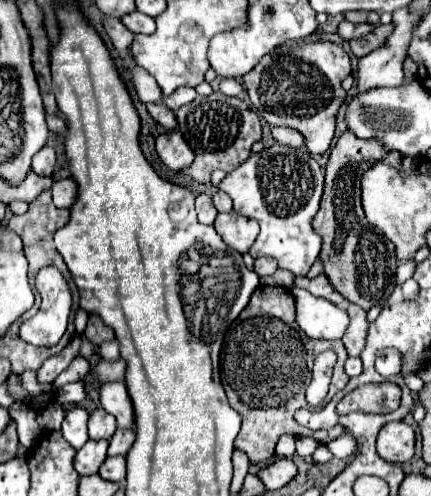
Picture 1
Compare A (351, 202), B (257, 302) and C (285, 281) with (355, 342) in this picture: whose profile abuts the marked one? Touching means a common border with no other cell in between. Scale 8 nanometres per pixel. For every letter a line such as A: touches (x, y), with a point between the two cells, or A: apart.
A: touches (357, 305)
B: touches (345, 347)
C: apart

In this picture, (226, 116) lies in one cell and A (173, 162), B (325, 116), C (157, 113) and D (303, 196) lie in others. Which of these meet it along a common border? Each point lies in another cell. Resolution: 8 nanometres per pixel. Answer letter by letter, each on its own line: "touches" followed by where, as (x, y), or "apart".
A: touches (189, 147)
B: touches (252, 106)
C: touches (176, 119)
D: touches (239, 164)

